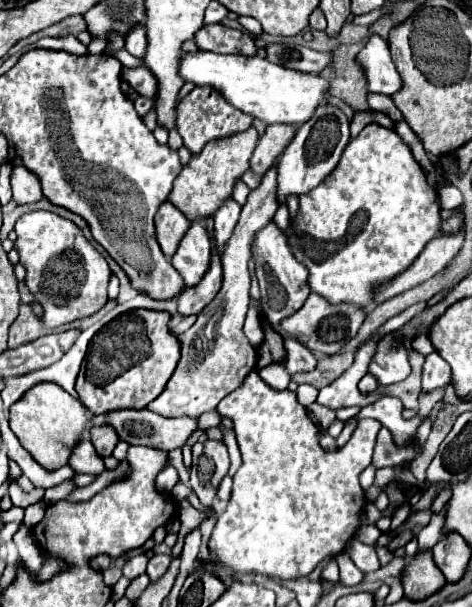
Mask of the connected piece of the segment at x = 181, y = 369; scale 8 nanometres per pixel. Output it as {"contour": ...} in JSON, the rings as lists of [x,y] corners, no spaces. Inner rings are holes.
{"contour":[[[271,167],[257,189],[253,189],[247,197],[245,207],[241,209],[239,223],[229,239],[229,245],[223,253],[223,285],[215,299],[197,315],[197,321],[191,325],[189,331],[181,333],[177,339],[181,343],[181,359],[177,363],[177,371],[173,371],[165,391],[149,403],[149,409],[163,415],[163,417],[199,417],[205,411],[217,407],[217,403],[235,391],[241,385],[241,379],[249,375],[249,371],[257,365],[257,351],[249,343],[243,333],[245,313],[249,309],[249,259],[253,251],[253,235],[269,223],[277,211],[277,169]]]}

